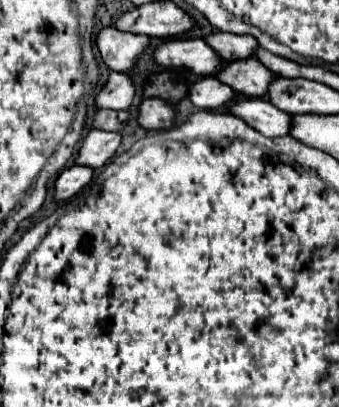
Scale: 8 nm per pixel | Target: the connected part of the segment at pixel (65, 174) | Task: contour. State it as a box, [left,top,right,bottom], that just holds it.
[53,166,93,202]

